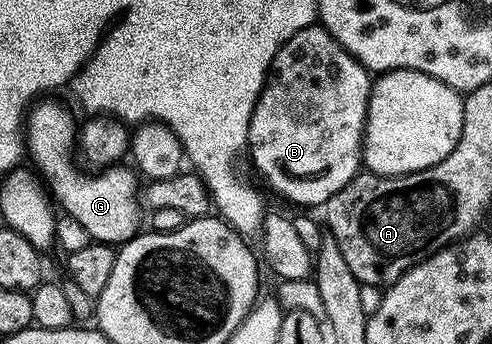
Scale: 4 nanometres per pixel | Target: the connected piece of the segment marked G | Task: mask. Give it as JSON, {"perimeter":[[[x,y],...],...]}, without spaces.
{"perimeter":[[[40,99],[31,106],[24,127],[26,153],[42,174],[43,184],[50,190],[55,204],[60,204],[65,214],[74,216],[86,227],[93,242],[116,247],[129,241],[142,229],[142,201],[138,196],[138,185],[136,189],[137,174],[124,163],[110,165],[96,172],[76,169],[72,153],[74,157],[78,149],[78,121],[72,118],[66,106],[55,105],[48,100],[52,99]]]}

